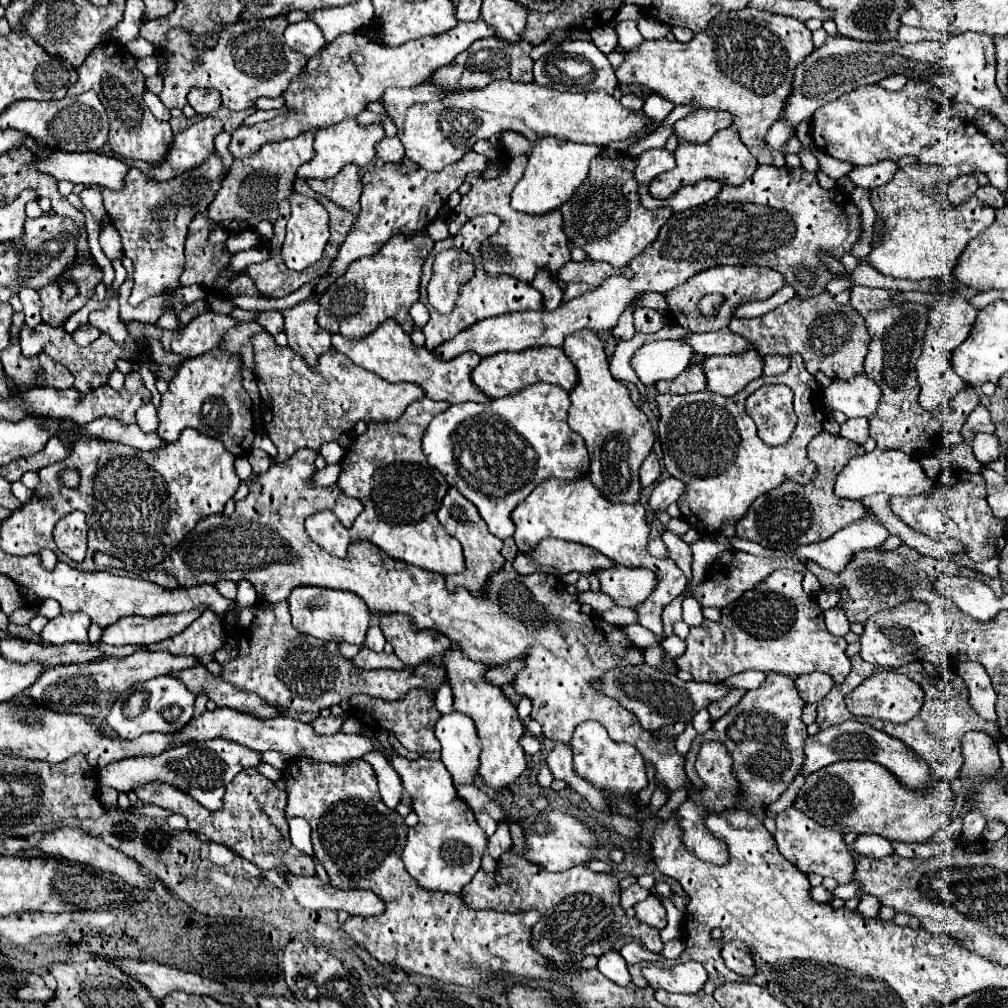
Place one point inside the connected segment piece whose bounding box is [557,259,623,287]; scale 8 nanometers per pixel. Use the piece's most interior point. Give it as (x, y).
(593, 272)

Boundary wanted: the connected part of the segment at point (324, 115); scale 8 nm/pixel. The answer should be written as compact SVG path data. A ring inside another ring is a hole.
M469 21L469 23L457 23L451 31L439 35L439 37L421 37L415 41L407 41L399 47L387 47L377 45L369 41L367 37L359 33L339 35L333 43L327 45L327 53L321 53L319 57L311 57L303 71L291 79L291 85L287 91L283 91L285 107L289 109L287 115L279 115L275 119L255 123L253 127L241 125L233 131L229 153L233 159L249 157L261 149L265 143L293 139L299 133L313 131L313 129L325 129L331 125L337 125L345 119L355 119L359 113L367 109L373 101L383 101L383 93L387 87L399 87L409 89L415 85L421 85L431 77L431 73L443 65L449 65L459 53L469 49L469 45L477 39L491 37L493 29L483 21ZM351 53L363 53L365 63L355 65L351 61Z

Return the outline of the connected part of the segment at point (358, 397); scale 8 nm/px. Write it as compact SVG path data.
M259 331L251 337L253 353L255 353L255 379L261 393L261 405L263 405L263 425L265 433L277 447L277 463L291 457L295 451L307 447L313 451L319 451L323 443L337 441L339 435L353 431L357 421L395 421L403 415L403 409L411 401L417 401L425 393L417 389L417 385L411 383L387 383L385 379L353 365L345 355L337 353L335 349L325 351L315 367L309 367L303 357L299 357L291 347L279 347L273 337L267 331Z

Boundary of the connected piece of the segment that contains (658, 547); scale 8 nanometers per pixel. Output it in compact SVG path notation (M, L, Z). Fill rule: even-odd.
M655 537L655 539L649 539L649 553L655 555L655 557L663 557L663 559L669 559L669 553L661 541L661 537Z

